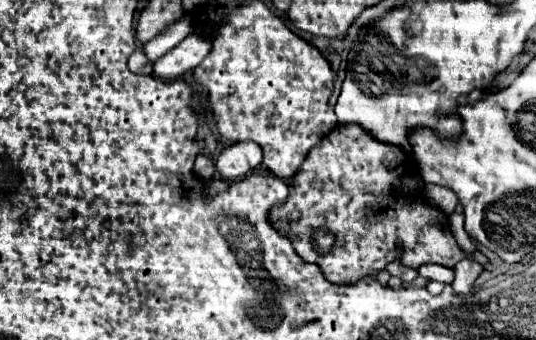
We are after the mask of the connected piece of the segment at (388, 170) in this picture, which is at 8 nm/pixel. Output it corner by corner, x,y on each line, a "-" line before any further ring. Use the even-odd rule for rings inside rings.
338,124
308,152
304,164
292,176
294,194
290,192
284,204
274,206
268,220
272,220
272,226
282,232
282,236
292,240
294,250
304,262
320,264
330,282
352,282
384,270
384,266
396,258
396,242
404,244
402,264
410,268
420,268
428,262
454,268
454,264
464,258
486,266
488,258
482,252
464,254
450,232
448,216
440,208
430,206
422,190
398,190
402,178
416,174
416,170
418,166
412,154
394,144
376,140
356,124
-
320,224
336,234
336,244
328,256
320,256
310,246
312,228

